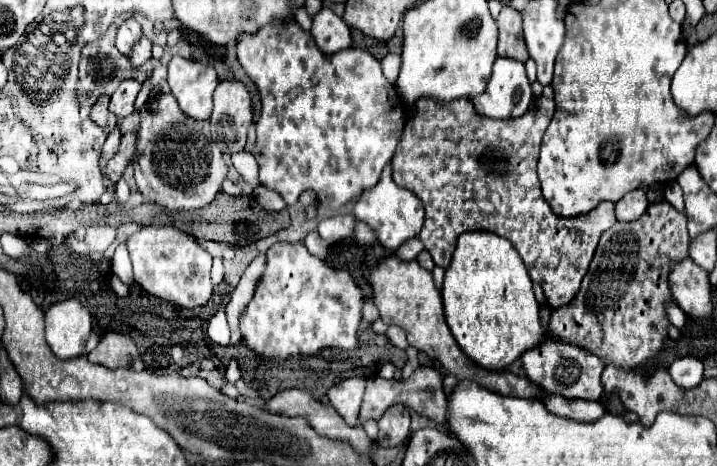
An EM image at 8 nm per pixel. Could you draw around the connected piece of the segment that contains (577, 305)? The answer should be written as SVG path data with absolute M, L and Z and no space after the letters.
M668 201L652 203L646 213L630 223L618 221L608 231L602 233L600 243L596 247L594 259L588 267L588 273L582 279L578 295L554 309L550 319L550 333L552 337L562 343L576 345L586 349L588 353L600 357L606 365L616 365L622 371L640 369L650 359L654 359L668 341L668 327L666 327L666 307L672 301L668 273L670 267L684 261L688 257L688 217L684 211L676 211Z

